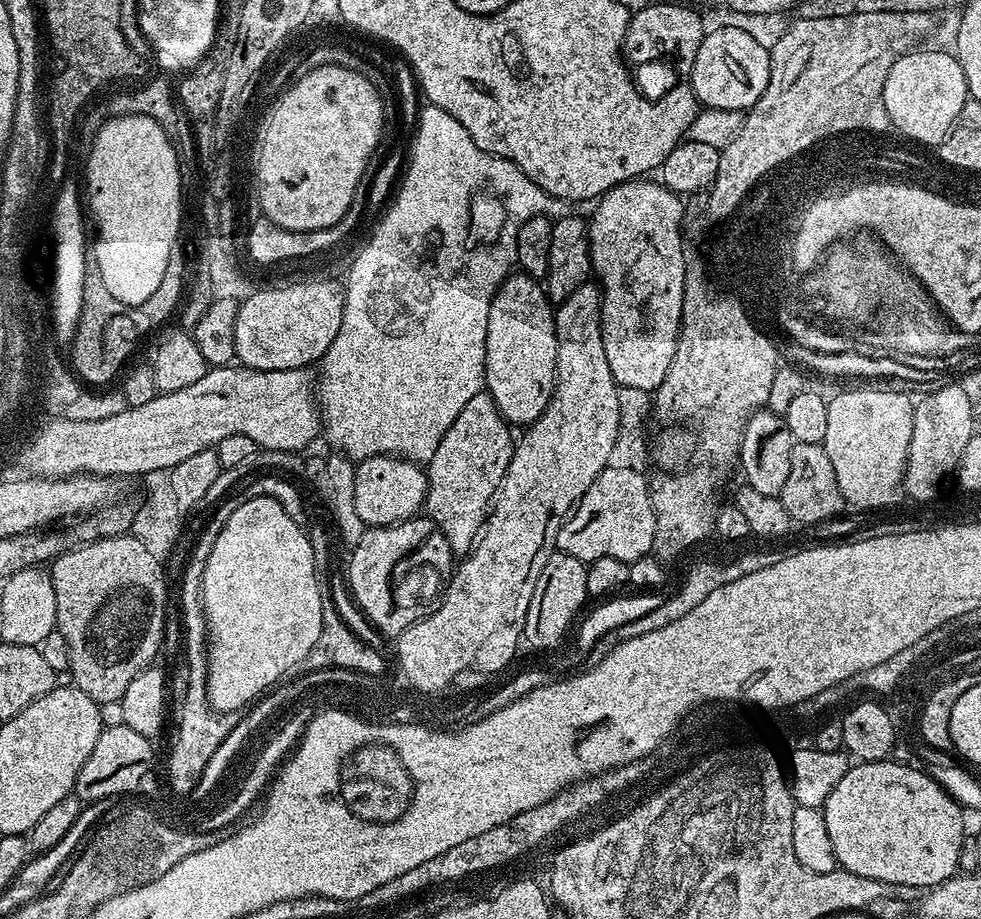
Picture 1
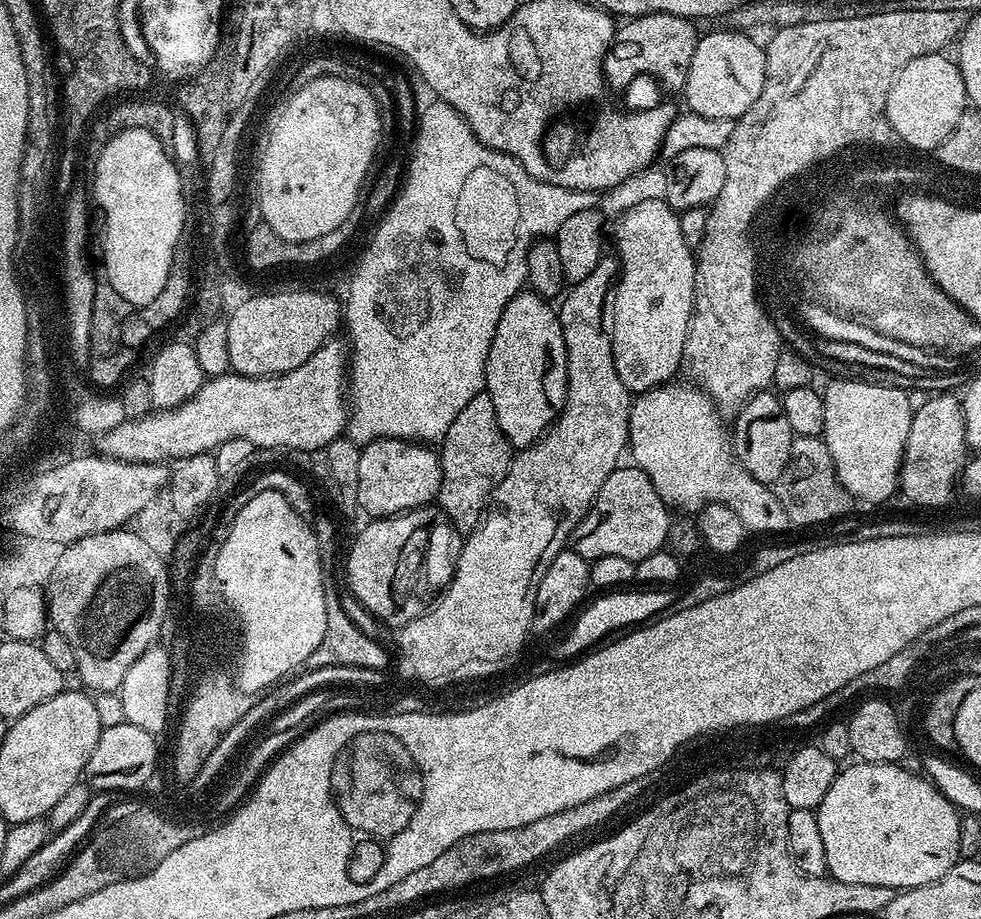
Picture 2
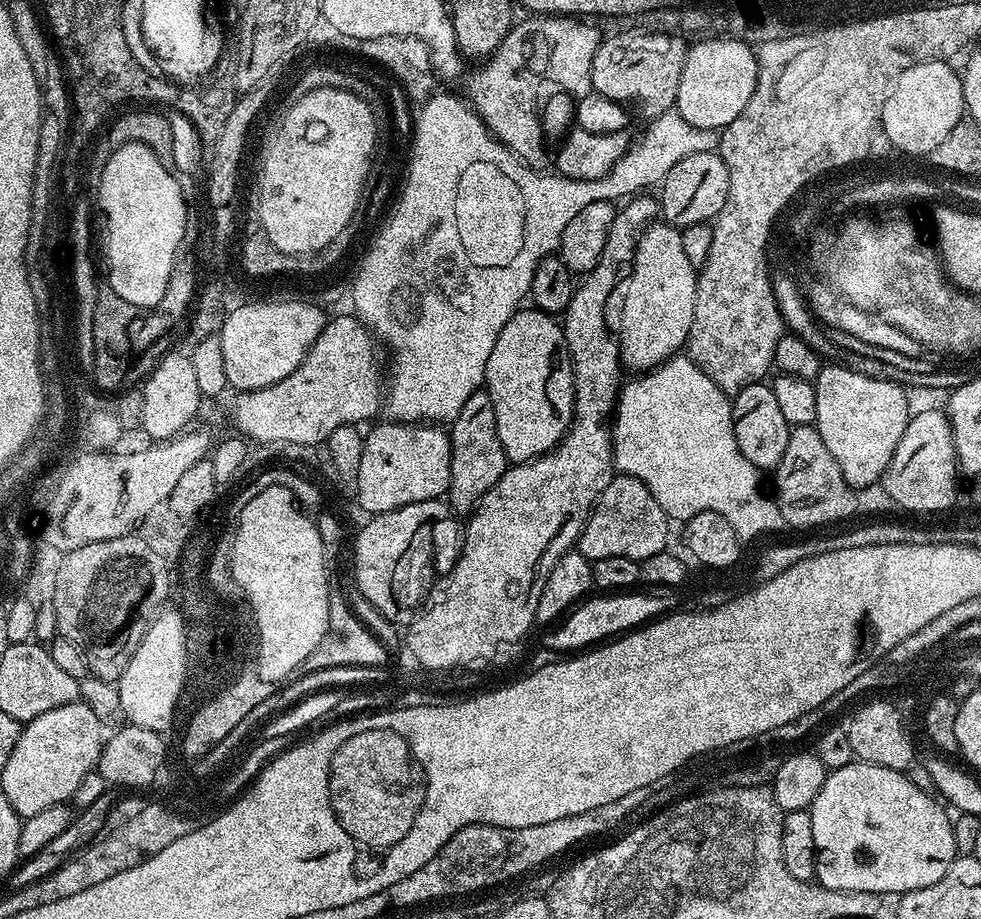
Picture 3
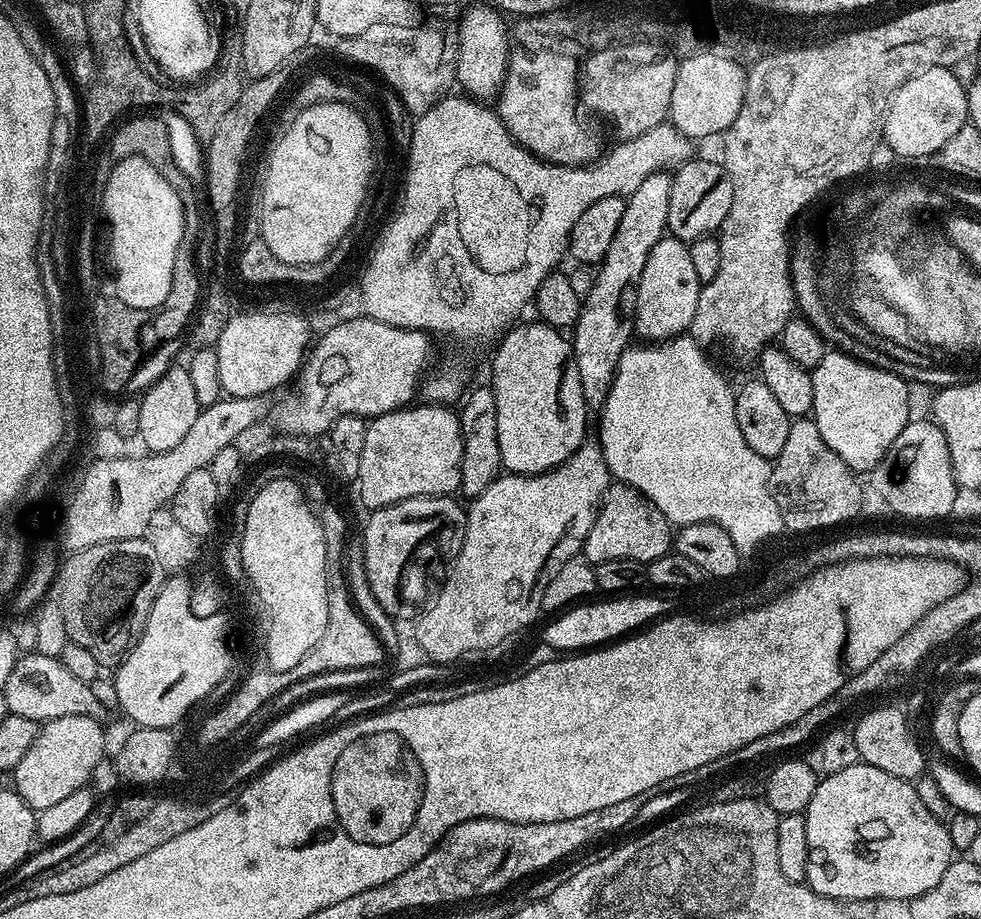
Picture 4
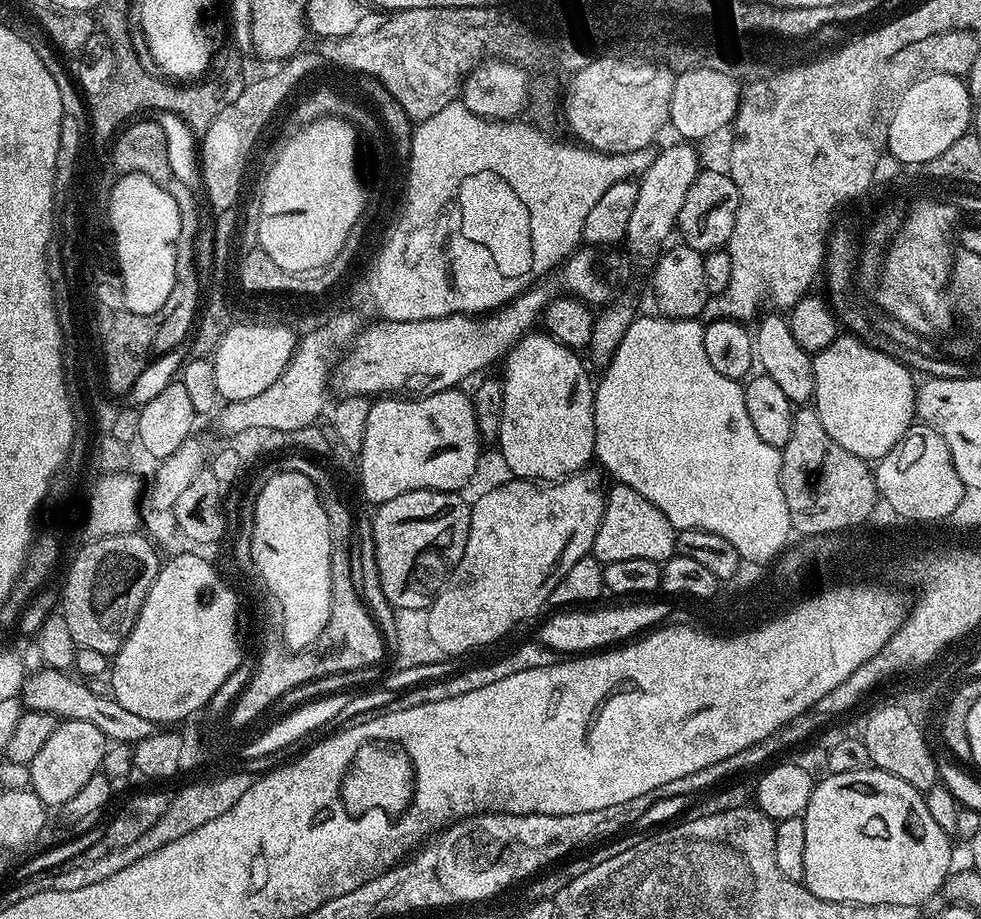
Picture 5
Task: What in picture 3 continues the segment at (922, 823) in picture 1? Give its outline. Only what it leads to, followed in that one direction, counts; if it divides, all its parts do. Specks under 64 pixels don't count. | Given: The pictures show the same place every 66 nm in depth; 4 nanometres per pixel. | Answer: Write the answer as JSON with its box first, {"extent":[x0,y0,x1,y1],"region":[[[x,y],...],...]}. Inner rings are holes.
{"extent":[810,762,957,894],"region":[[[853,762],[841,768],[831,769],[825,775],[822,790],[818,790],[810,809],[814,846],[816,847],[815,883],[822,885],[823,888],[839,892],[899,892],[901,894],[910,890],[918,890],[922,886],[934,886],[934,882],[938,882],[942,878],[942,874],[946,874],[946,870],[957,857],[954,834],[952,833],[953,821],[950,816],[944,813],[943,807],[945,808],[945,805],[935,795],[923,792],[910,782],[910,778],[904,772],[895,772],[886,766],[874,766],[863,762]]]}

